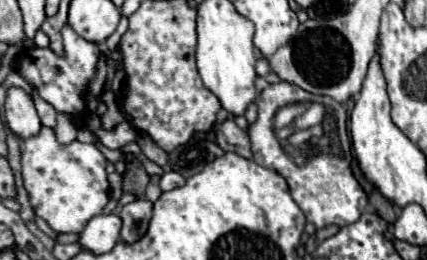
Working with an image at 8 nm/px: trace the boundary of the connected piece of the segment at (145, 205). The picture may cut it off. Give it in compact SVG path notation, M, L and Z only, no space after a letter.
M135 199L133 203L125 205L119 215L123 219L121 241L133 243L141 239L147 233L151 215L153 215L153 203L149 199Z

